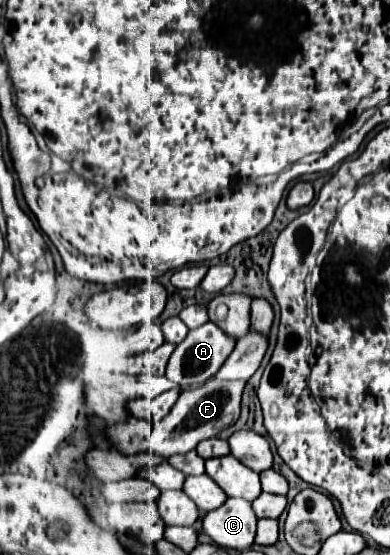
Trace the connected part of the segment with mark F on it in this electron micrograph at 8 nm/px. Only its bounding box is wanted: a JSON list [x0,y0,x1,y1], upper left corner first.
[106,377,246,457]

